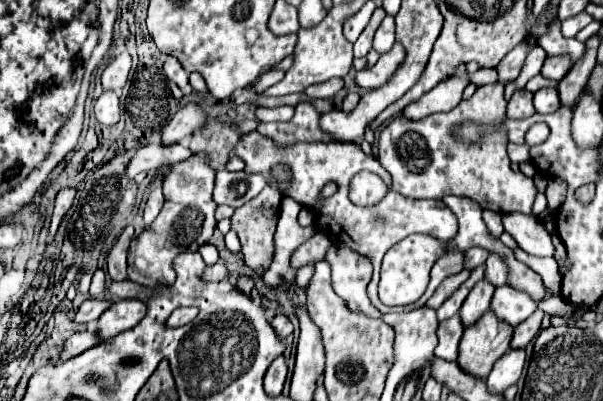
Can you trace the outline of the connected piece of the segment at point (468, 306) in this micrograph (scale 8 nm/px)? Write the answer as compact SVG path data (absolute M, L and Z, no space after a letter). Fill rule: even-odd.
M485 278L479 280L479 282L473 286L473 290L469 292L467 300L463 302L463 306L461 306L461 310L459 310L459 316L461 316L463 326L469 326L469 324L477 322L477 318L481 318L481 316L489 310L493 292L495 292L495 286L489 284Z

